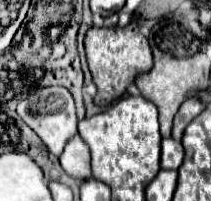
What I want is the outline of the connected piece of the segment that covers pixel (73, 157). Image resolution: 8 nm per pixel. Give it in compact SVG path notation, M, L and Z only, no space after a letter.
M76 135L72 141L68 141L64 153L60 155L60 165L76 181L86 181L92 177L90 171L90 151L88 145Z

